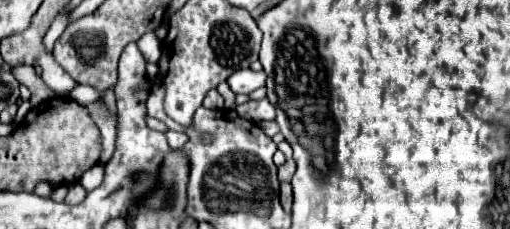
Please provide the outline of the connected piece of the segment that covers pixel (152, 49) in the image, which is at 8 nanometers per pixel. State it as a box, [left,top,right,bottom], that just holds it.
[137,33,161,63]

